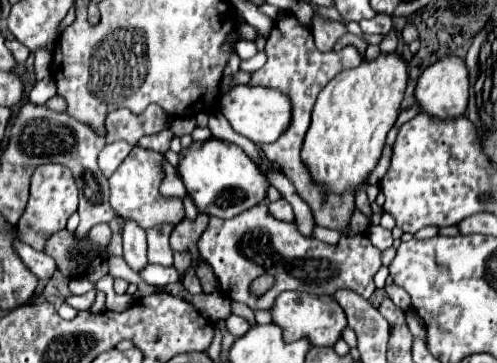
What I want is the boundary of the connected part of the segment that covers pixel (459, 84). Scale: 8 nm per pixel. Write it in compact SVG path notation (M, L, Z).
M447 55L437 63L433 63L431 67L427 67L417 81L415 97L421 111L427 111L429 115L435 115L441 119L463 115L469 99L469 69L465 67L465 61L457 55Z

